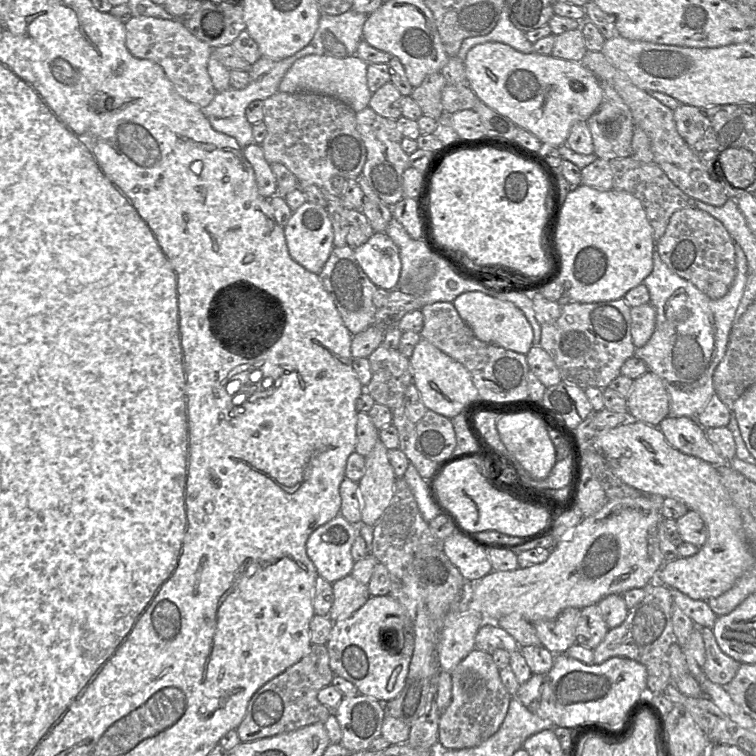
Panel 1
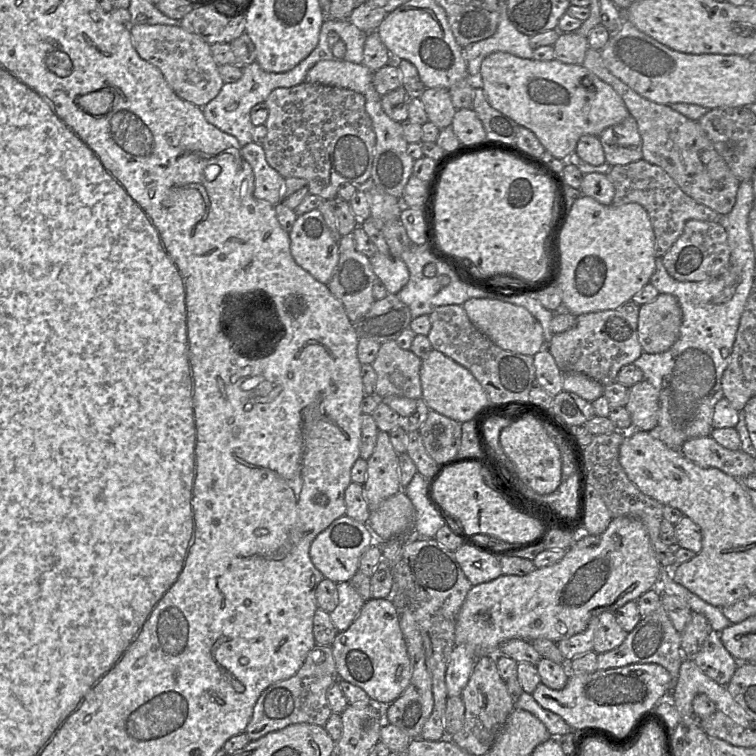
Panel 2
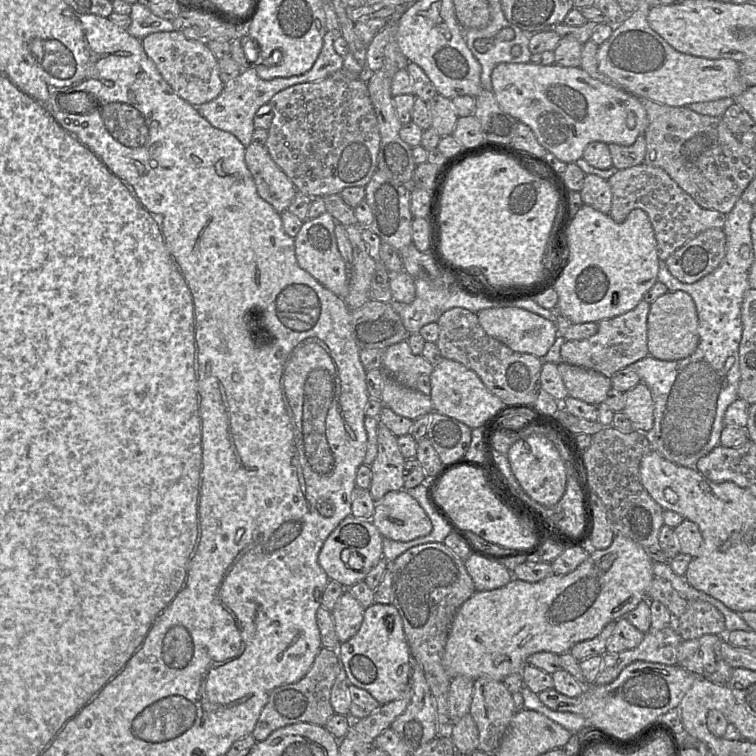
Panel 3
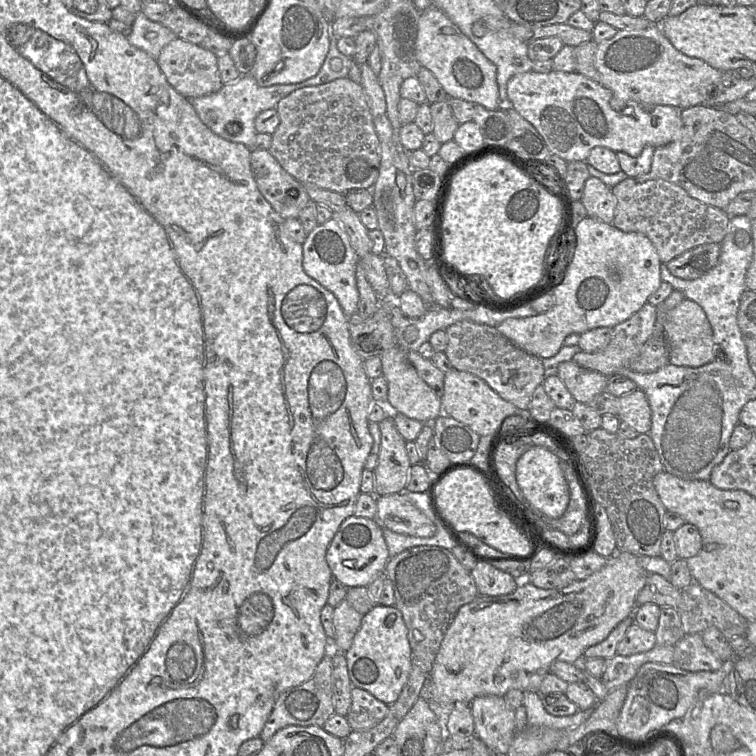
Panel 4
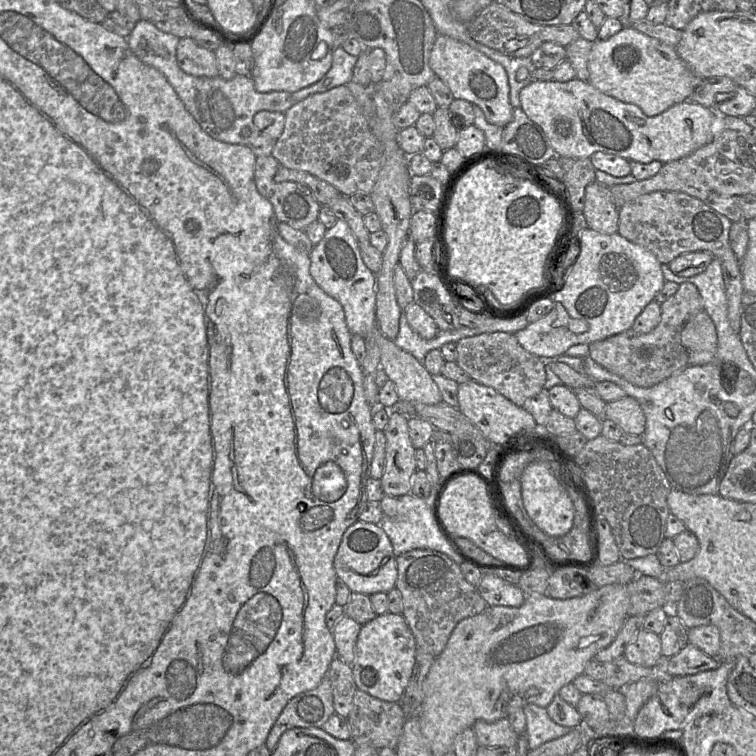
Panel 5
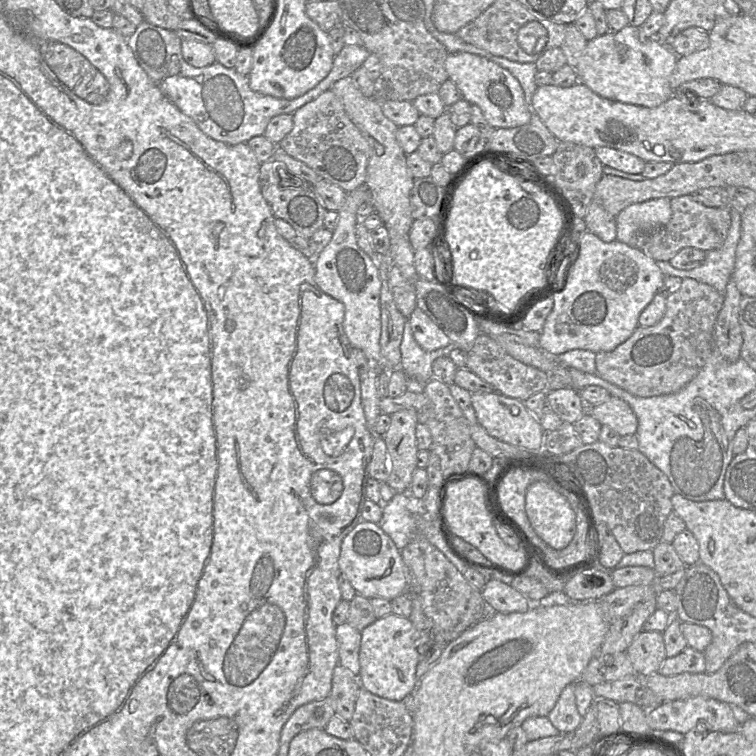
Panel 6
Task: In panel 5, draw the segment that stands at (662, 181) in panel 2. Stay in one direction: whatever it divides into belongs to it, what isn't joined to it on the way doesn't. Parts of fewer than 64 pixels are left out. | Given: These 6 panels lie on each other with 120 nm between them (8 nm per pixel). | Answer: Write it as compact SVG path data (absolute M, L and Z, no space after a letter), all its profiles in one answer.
M656 191L641 195L620 207L618 215L618 234L652 252L661 264L669 265L679 255L697 251L706 251L718 258L728 302L728 319L733 330L739 334L741 300L745 291L741 261L736 258L729 243L732 222L726 216L693 196L675 191Z

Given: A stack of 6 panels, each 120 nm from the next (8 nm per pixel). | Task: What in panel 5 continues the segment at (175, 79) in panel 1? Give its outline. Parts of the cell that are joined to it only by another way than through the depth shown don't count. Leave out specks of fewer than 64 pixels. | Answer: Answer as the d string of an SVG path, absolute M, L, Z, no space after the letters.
M191 37L180 38L176 58L179 67L189 75L197 77L219 76L215 51L200 46Z

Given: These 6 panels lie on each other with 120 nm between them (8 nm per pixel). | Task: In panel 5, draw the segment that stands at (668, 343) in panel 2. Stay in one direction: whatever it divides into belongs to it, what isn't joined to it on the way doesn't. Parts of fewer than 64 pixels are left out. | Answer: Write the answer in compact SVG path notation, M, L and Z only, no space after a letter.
M705 310L692 316L683 326L681 342L688 354L691 366L710 363L716 356L717 332Z

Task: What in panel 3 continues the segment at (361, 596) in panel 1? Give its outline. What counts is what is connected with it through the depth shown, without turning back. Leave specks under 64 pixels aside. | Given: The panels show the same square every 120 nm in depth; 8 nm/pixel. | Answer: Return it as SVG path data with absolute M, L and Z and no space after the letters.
M345 589L331 611L340 643L348 641L360 629L365 608Z

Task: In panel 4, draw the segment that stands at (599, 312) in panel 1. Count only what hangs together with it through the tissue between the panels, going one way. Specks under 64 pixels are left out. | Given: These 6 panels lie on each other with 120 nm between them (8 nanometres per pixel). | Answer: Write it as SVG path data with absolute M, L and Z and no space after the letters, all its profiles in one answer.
M647 302L629 319L612 328L611 340L603 350L594 353L581 350L573 356L572 361L583 368L600 372L607 377L617 374L620 369L630 368L631 362L638 357L643 345L652 335L656 320L657 307Z

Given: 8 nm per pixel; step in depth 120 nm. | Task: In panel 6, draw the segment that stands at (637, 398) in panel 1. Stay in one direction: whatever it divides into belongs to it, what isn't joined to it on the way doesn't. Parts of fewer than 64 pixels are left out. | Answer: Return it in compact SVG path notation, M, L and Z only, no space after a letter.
M611 396L607 401L593 407L587 407L589 412L602 425L607 425L620 436L636 434L638 419L630 405L623 399Z

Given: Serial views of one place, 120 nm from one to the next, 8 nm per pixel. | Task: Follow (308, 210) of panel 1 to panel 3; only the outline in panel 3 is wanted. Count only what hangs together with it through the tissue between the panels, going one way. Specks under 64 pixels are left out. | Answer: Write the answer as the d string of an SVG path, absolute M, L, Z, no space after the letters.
M328 212L315 219L304 221L294 238L295 254L303 270L311 274L325 288L345 300L349 292L349 271L337 247L335 225L335 219Z

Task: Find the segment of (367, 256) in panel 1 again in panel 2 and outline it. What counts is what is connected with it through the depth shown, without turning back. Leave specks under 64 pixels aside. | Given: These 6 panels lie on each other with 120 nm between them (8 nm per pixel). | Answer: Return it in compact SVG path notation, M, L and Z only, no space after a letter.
M377 252L370 257L370 263L373 272L390 294L398 294L409 281L409 270L401 258Z

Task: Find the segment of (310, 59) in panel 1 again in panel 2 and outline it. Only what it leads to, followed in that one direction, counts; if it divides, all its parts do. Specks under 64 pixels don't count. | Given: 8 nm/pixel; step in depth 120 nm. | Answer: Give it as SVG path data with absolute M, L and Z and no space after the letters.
M344 59L321 60L311 67L304 82L335 86L365 94L372 84L372 74L363 63Z

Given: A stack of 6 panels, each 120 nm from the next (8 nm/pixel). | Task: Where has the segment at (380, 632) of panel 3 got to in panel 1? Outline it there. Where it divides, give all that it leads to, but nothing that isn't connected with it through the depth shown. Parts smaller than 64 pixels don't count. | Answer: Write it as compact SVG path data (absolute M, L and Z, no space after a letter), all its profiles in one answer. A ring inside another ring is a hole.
M390 594L370 596L368 601L351 616L333 621L326 644L329 665L336 676L353 683L359 694L387 703L396 698L405 686L414 651L413 624L403 606ZM391 629L404 629L402 648L397 645L397 633ZM391 635L391 646L387 646Z

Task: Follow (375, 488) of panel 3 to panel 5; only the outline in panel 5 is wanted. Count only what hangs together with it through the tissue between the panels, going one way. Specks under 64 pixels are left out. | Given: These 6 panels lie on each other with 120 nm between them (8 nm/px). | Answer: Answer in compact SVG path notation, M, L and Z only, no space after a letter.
M390 410L383 432L386 438L385 468L380 481L384 495L400 497L409 494L417 468L416 449L408 432L408 417L397 410Z

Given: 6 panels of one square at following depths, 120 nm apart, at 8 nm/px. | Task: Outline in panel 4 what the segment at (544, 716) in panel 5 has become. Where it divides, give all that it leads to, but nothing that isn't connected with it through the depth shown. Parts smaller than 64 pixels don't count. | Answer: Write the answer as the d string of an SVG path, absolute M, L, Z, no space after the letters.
M524 691L523 706L526 708L529 726L545 726L554 729L572 729L586 721L592 714L593 708L579 710L572 716L553 716L549 714L542 703L538 692Z

